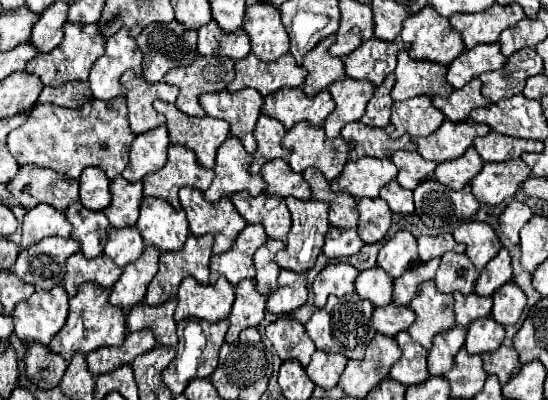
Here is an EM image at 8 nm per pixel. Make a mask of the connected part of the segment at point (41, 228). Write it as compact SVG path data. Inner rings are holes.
M40 203L24 215L22 231L22 247L30 247L44 237L70 237L72 225L68 225L64 213L60 213L48 203Z

